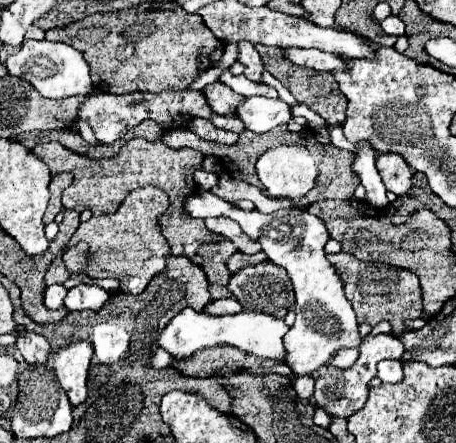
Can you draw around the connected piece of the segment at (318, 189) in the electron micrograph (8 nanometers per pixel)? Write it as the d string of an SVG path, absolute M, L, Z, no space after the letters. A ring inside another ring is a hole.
M326 146L330 148L328 154L324 154L324 164L320 166L320 174L316 178L314 188L304 196L306 206L314 204L318 200L350 200L356 186L360 184L358 176L354 176L354 172L350 172L350 152L348 150L340 150L334 146Z

